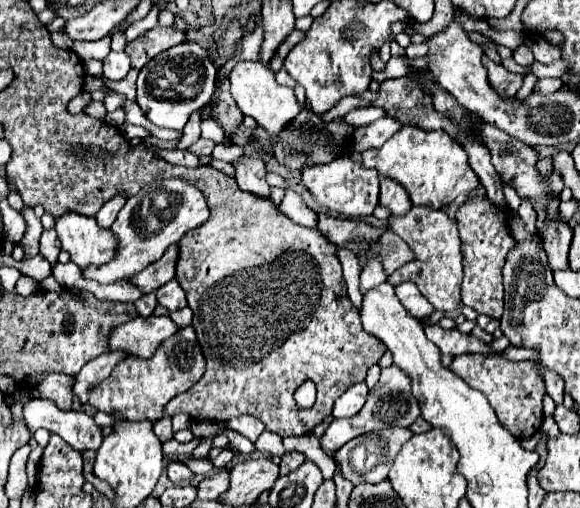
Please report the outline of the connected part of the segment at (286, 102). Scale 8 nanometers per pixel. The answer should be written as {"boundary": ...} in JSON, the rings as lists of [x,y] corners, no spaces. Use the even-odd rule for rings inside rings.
{"boundary":[[[237,63],[229,75],[229,81],[231,81],[231,95],[235,97],[239,109],[245,115],[253,117],[255,123],[269,133],[271,141],[277,143],[281,131],[289,127],[301,111],[293,89],[287,85],[277,85],[275,73],[271,73],[271,69],[267,69],[263,63]]]}

